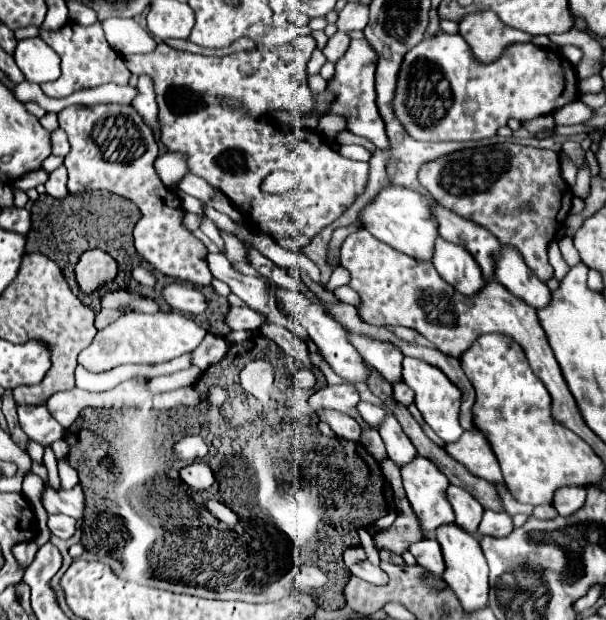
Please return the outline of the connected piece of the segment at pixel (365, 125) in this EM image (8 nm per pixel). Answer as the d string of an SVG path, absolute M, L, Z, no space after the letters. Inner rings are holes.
M353 39L347 53L337 61L335 65L335 77L327 83L327 89L331 89L337 97L331 105L331 113L347 117L349 125L347 129L355 135L361 135L369 139L377 149L389 149L389 141L385 135L385 123L379 115L377 103L375 103L375 65L377 65L375 49L371 49L367 39Z

